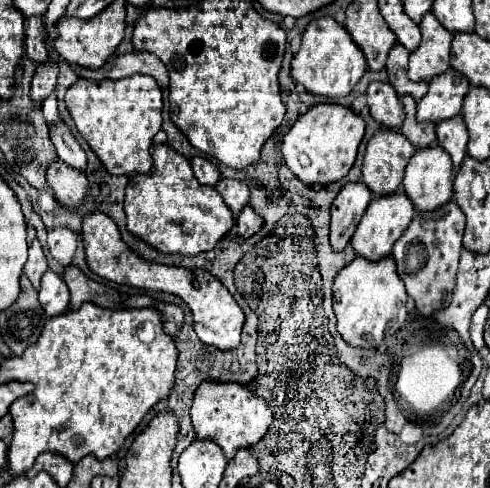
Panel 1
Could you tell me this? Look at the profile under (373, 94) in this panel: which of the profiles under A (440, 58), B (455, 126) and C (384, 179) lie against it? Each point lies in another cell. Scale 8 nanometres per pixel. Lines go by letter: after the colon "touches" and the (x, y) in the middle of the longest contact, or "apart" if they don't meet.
A: apart
B: apart
C: touches (390, 128)

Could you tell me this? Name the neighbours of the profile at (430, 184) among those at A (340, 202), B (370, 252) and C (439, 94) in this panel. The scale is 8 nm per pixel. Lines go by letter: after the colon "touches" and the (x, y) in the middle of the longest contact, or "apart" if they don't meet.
A: apart
B: touches (409, 200)
C: apart

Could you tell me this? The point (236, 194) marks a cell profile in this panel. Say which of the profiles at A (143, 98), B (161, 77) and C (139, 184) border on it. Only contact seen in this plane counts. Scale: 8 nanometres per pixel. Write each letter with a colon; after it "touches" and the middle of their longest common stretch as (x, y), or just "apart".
A: apart
B: apart
C: touches (224, 201)

